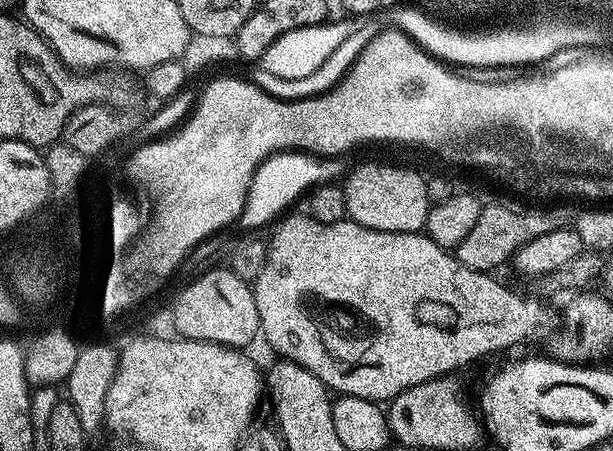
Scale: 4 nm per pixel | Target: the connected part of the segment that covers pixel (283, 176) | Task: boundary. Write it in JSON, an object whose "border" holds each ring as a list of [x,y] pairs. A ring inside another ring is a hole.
{"border":[[[281,149],[262,161],[256,161],[256,165],[252,165],[252,173],[248,173],[248,185],[244,185],[244,197],[240,197],[239,224],[256,229],[267,221],[275,222],[299,193],[307,194],[313,187],[331,182],[335,178],[332,176],[340,169],[340,161],[336,155],[293,152],[291,149]]]}

